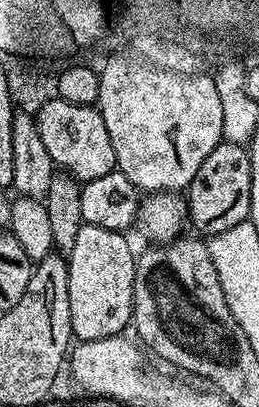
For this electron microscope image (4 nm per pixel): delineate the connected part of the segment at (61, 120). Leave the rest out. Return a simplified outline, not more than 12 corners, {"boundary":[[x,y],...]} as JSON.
{"boundary":[[54,98],[35,112],[60,171],[86,182],[116,169],[100,108]]}

